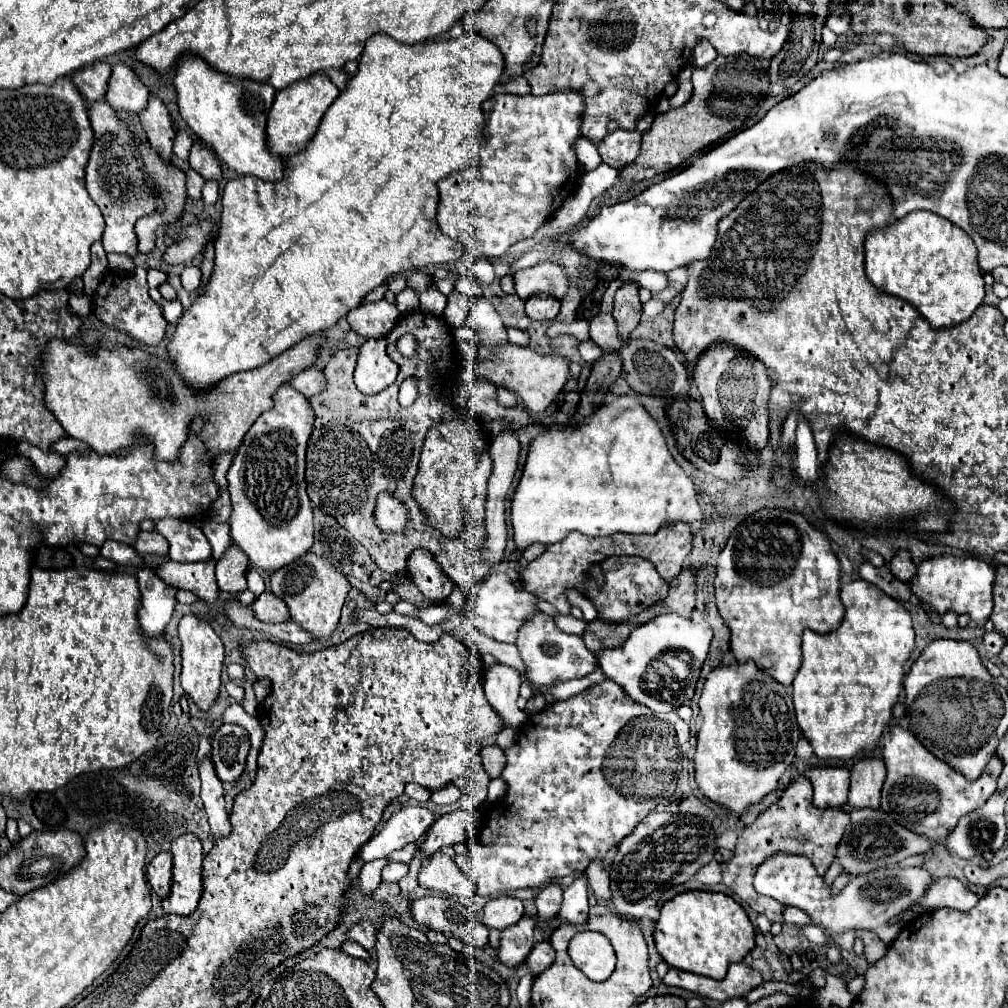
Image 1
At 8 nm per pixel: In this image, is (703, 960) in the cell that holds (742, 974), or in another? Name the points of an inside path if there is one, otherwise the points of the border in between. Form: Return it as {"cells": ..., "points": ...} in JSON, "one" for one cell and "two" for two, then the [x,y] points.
{"cells":"two","points":[[670,968],[708,976],[715,980],[723,980],[723,978],[726,978],[731,964],[743,961]]}

